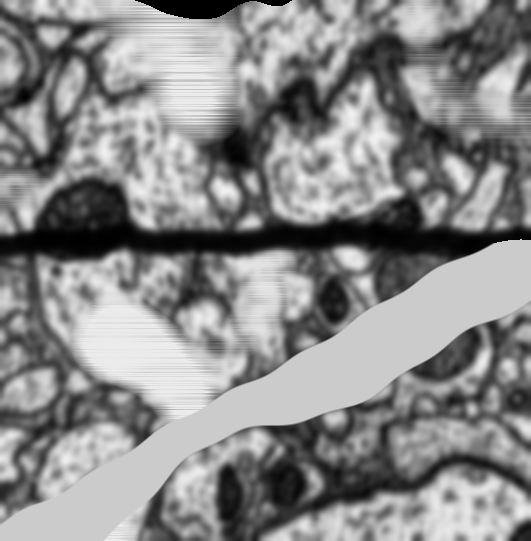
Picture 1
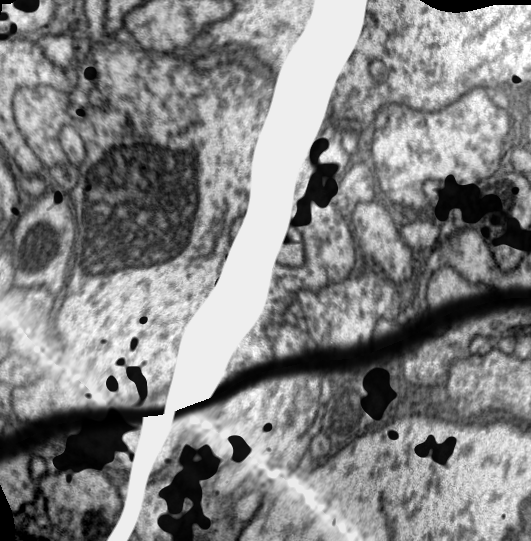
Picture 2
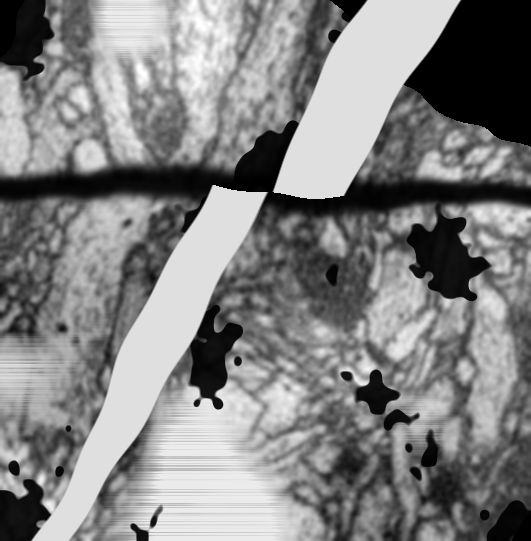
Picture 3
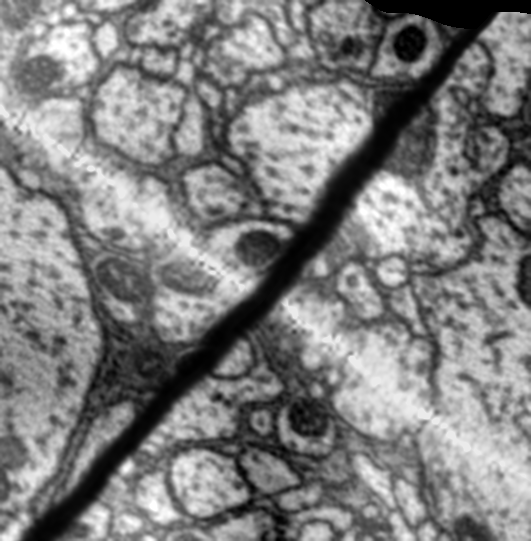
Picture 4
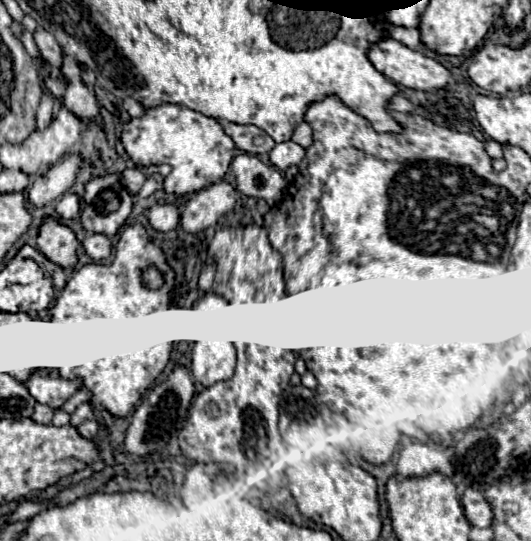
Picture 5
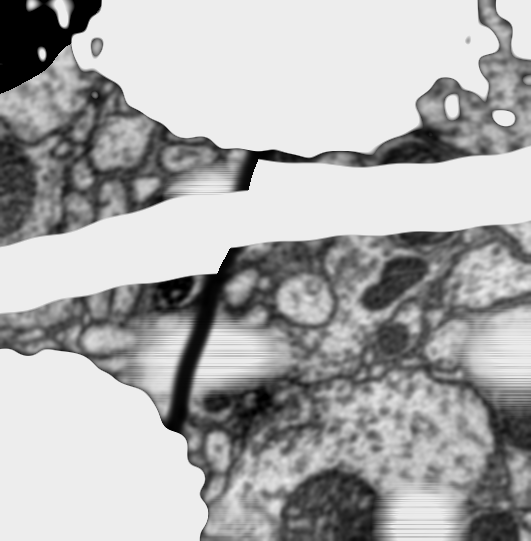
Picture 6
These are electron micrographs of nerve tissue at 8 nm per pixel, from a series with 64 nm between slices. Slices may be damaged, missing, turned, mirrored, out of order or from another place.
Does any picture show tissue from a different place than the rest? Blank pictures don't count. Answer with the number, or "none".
3

